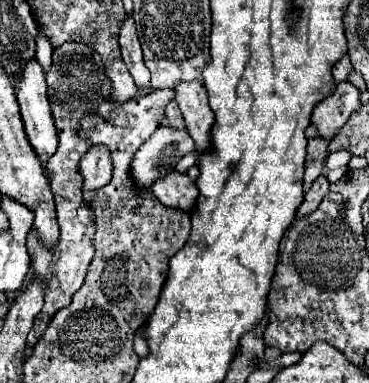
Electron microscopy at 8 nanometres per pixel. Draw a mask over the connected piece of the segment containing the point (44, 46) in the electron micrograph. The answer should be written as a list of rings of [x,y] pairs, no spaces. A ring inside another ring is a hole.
[[[39,32],[39,36],[37,36],[37,60],[39,60],[39,64],[43,66],[43,70],[47,72],[49,70],[49,66],[51,66],[51,52],[53,52],[53,46],[51,46],[51,40],[47,40],[45,36],[43,36],[43,32]]]

